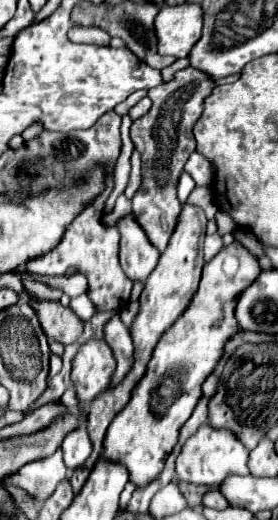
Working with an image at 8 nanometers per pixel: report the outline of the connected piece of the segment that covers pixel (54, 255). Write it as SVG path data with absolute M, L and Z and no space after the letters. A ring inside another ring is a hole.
M105 169L105 191L97 195L83 211L73 219L73 223L67 225L65 235L61 237L59 245L55 245L49 253L39 255L35 259L29 259L25 263L25 269L31 273L45 273L45 275L59 275L67 273L67 269L75 267L79 273L83 273L89 281L87 295L95 303L97 311L119 311L127 305L127 297L131 293L133 281L123 273L119 263L120 235L116 227L109 227L103 223L103 209L109 193L113 191L113 171Z

